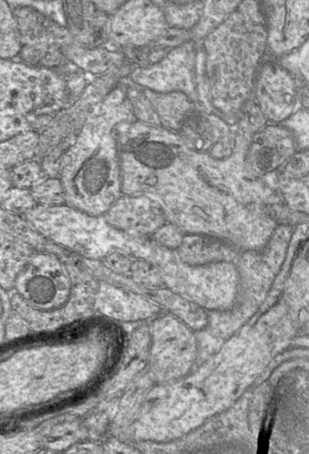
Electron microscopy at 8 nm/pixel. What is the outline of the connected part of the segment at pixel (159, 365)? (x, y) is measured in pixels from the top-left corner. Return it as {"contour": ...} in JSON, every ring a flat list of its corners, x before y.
{"contour":[[167,312,153,318,148,324,151,335,148,368,153,374,154,383,168,383,187,375,198,353,195,332,179,318]]}

